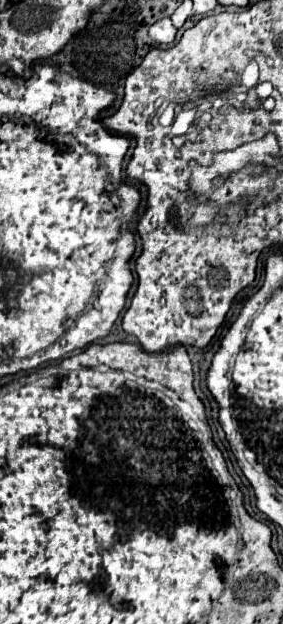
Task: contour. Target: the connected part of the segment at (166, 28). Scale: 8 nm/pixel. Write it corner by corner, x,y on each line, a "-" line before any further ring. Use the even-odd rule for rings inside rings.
161,19
157,23
153,23
149,27
149,37
155,41
155,43
161,43
161,45
169,45
175,41
175,35
177,35
177,29
173,27
171,19

